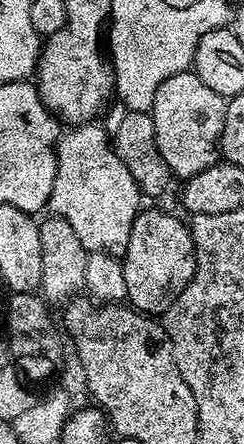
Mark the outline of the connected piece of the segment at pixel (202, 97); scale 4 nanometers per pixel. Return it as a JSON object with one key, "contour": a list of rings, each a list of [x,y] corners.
{"contour":[[[186,71],[171,75],[155,91],[151,116],[155,123],[155,143],[163,163],[174,178],[188,179],[207,167],[218,164],[223,135],[223,111],[226,98],[220,97],[197,74]]]}

